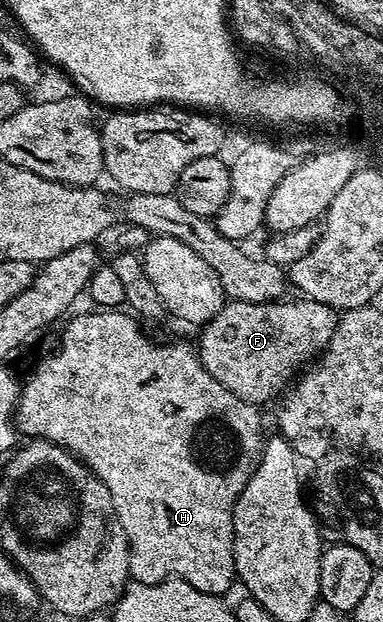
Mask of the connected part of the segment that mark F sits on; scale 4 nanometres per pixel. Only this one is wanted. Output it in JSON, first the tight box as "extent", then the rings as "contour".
{"extent":[198,297,340,405],"contour":[[[296,297],[293,303],[284,302],[228,301],[209,323],[203,324],[201,331],[204,332],[200,335],[200,343],[198,342],[202,365],[208,370],[210,377],[214,377],[214,381],[222,381],[222,385],[226,385],[226,389],[230,389],[234,397],[242,397],[242,401],[265,405],[276,394],[279,396],[297,378],[301,368],[311,364],[327,349],[329,341],[334,337],[334,329],[340,320],[335,307],[303,297]]]}

